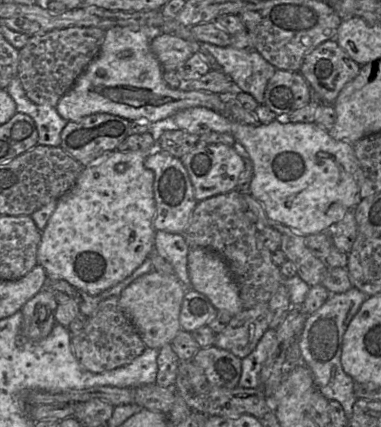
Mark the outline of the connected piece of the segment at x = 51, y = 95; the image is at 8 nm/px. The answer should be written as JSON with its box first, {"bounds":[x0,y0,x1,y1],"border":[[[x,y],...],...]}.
{"bounds":[18,27,106,107],"border":[[[69,27],[31,37],[19,51],[18,77],[33,103],[56,107],[63,95],[98,55],[106,30],[97,27]]]}

